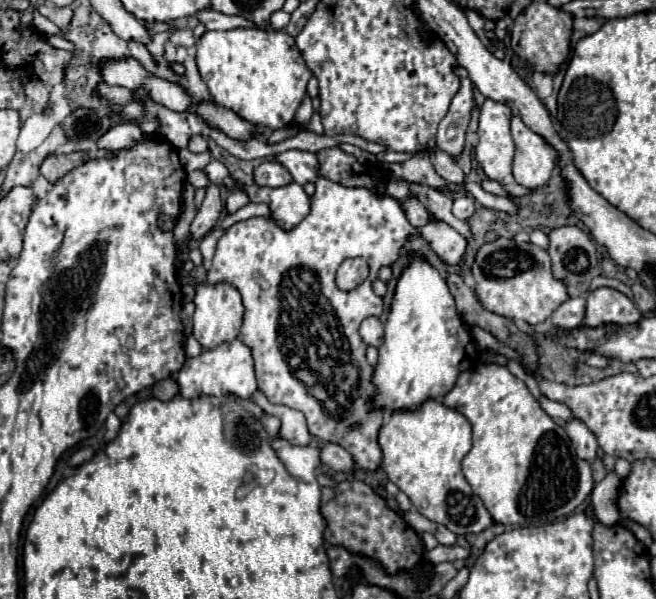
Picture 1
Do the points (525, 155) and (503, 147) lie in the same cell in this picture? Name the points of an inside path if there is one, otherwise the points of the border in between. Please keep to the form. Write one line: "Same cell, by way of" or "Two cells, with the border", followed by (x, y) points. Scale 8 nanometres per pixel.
Two cells, with the border (514, 116), (510, 122), (511, 135), (516, 147), (512, 174), (515, 181), (525, 187), (525, 189), (530, 190), (530, 192)

